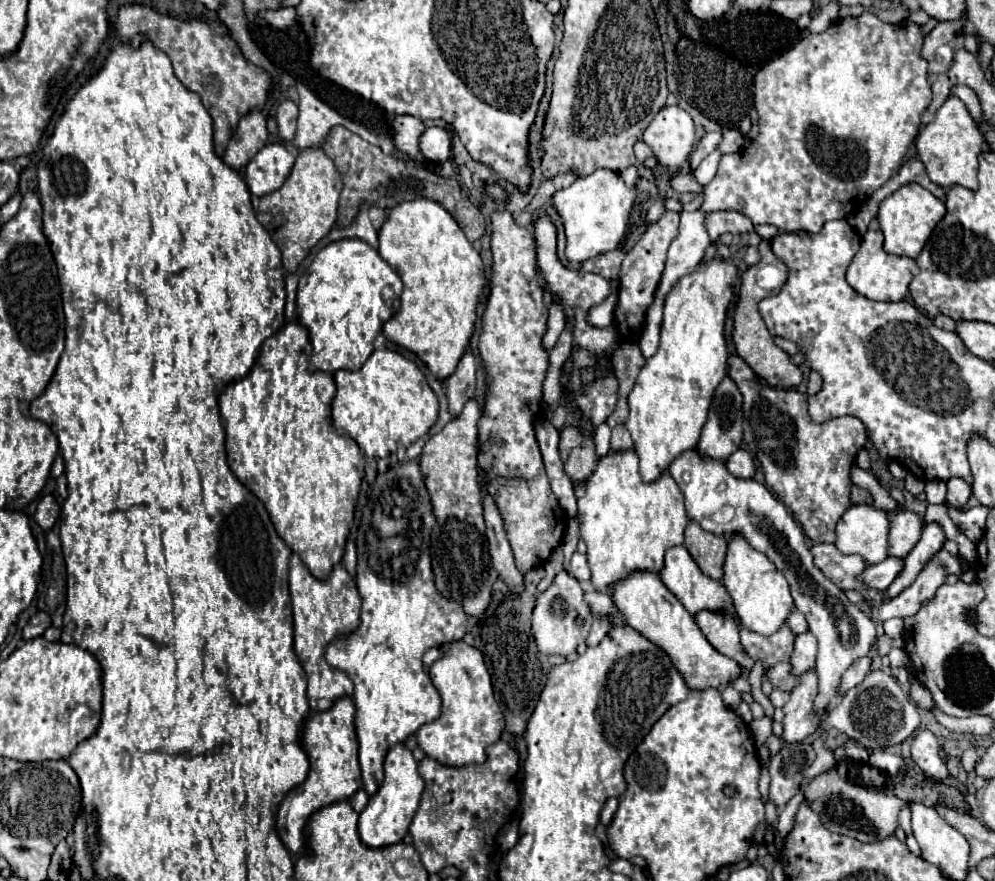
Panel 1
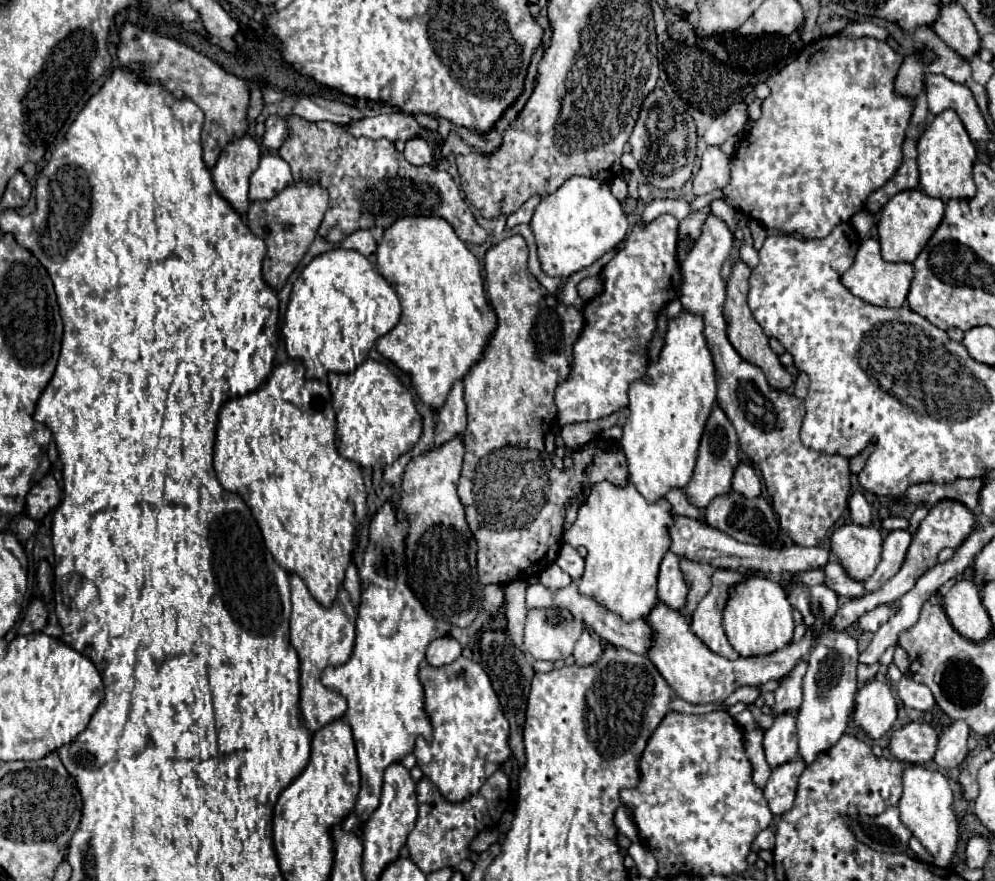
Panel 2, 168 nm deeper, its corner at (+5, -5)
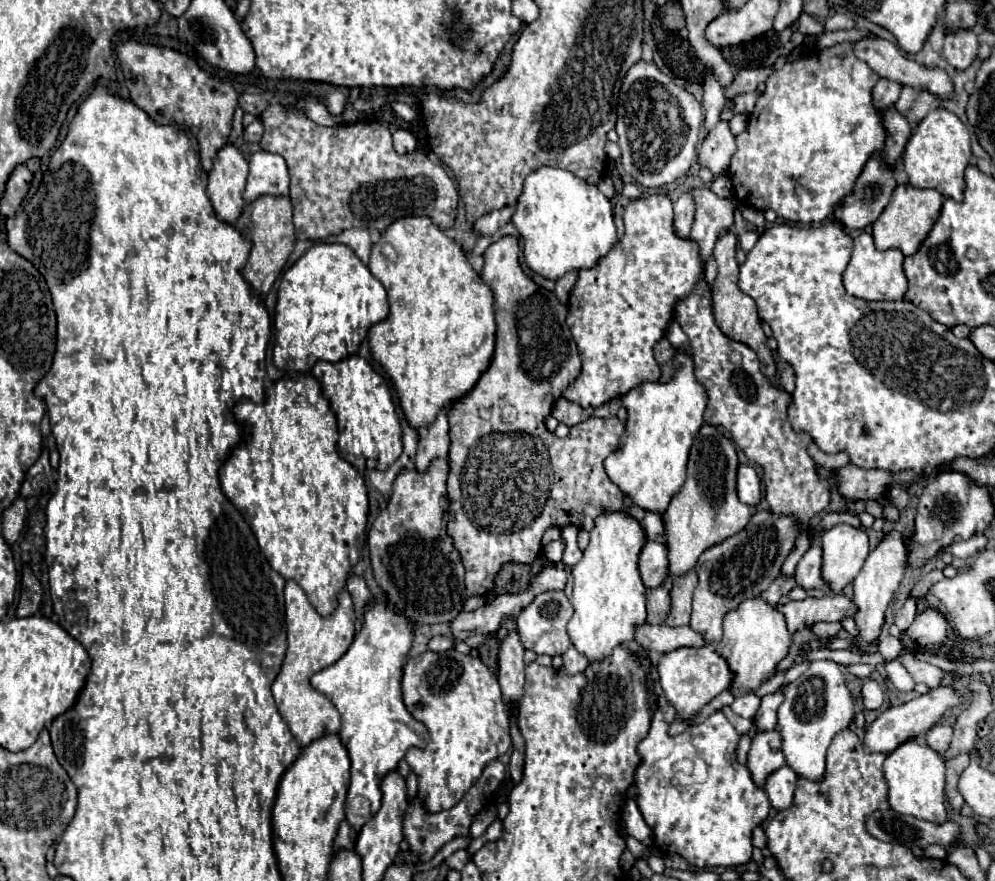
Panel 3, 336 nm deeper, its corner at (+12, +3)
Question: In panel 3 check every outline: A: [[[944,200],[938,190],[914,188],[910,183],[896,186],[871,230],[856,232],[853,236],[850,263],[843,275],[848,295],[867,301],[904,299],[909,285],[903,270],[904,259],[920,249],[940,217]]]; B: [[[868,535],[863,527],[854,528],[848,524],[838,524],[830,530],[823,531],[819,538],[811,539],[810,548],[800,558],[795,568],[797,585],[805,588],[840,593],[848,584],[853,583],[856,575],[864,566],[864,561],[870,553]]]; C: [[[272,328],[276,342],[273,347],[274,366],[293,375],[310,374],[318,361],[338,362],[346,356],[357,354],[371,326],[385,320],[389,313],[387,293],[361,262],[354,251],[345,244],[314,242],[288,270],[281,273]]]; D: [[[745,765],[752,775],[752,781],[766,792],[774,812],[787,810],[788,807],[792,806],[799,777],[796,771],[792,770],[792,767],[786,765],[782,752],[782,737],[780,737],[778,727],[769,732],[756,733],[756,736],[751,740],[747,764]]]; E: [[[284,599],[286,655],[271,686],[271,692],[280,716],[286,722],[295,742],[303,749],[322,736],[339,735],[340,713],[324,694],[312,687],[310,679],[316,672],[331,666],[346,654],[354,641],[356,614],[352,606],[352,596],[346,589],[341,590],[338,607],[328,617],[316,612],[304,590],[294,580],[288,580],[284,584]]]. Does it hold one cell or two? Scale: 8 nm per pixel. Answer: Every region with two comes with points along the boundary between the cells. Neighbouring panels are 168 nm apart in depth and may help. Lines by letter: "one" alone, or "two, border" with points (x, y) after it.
A: two, border (870, 231), (873, 243), (878, 249), (883, 250), (896, 247), (905, 256)
B: two, border (820, 536), (822, 555), (820, 573), (827, 589)
C: one
D: two, border (785, 765), (781, 765), (776, 769), (765, 780), (763, 787)
E: one

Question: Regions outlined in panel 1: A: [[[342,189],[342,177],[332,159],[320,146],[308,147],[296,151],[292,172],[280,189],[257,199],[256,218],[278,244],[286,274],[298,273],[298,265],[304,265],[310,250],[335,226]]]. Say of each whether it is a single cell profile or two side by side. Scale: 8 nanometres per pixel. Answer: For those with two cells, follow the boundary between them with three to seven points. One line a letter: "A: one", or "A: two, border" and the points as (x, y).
A: one

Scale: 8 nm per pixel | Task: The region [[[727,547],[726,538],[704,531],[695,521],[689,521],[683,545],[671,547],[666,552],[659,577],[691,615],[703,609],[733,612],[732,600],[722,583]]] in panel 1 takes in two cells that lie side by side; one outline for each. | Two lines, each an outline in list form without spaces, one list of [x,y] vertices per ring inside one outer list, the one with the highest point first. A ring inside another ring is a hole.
[[[689,521],[684,532],[684,548],[701,569],[701,573],[722,582],[728,547],[726,538],[704,531],[695,521]]]
[[[684,544],[668,549],[665,555],[664,568],[662,568],[659,577],[662,583],[666,585],[666,588],[675,595],[678,601],[684,605],[684,608],[688,610],[688,613],[693,616],[703,609],[733,612],[732,600],[730,600],[723,583],[714,581],[701,573],[700,567],[693,561],[692,556],[689,556]]]

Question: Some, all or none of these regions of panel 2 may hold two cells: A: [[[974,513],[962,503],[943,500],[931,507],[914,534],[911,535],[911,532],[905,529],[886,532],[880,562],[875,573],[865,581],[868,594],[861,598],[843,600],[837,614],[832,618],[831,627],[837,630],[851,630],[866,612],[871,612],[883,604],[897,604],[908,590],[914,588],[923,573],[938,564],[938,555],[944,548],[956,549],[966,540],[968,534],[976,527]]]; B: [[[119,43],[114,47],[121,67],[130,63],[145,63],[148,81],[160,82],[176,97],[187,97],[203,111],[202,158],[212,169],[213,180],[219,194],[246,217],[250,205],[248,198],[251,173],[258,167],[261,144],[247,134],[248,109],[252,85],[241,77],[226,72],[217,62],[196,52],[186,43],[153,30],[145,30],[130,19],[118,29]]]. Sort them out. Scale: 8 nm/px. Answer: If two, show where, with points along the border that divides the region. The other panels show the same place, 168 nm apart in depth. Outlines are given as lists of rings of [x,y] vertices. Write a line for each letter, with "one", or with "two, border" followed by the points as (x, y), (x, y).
A: two, border (912, 535), (904, 560), (898, 570), (875, 591), (868, 593)
B: two, border (246, 133), (231, 140), (221, 150), (212, 169)

